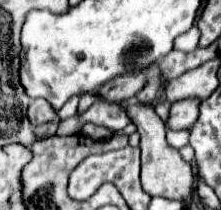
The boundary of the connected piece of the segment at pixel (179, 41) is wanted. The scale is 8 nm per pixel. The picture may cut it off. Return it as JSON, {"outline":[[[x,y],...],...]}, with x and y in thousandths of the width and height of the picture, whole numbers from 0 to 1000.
{"outline":[[[873,119],[855,148],[837,148],[828,167],[810,167],[792,186],[792,233],[873,243],[873,233],[891,233],[891,195],[900,195],[900,138],[891,138],[891,119]]]}

